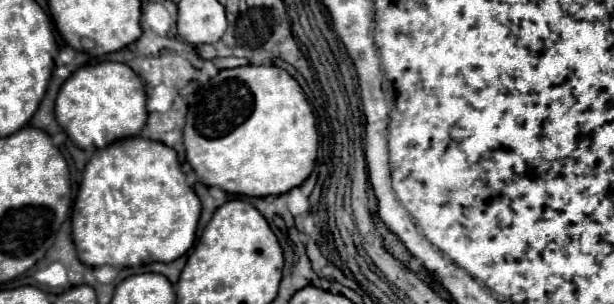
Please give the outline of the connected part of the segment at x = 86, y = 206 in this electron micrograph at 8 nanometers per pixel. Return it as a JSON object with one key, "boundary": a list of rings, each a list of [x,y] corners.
{"boundary":[[[131,137],[95,151],[89,159],[73,205],[73,243],[79,259],[89,267],[133,267],[153,261],[171,263],[191,249],[199,213],[201,201],[187,185],[175,149],[159,141]]]}

